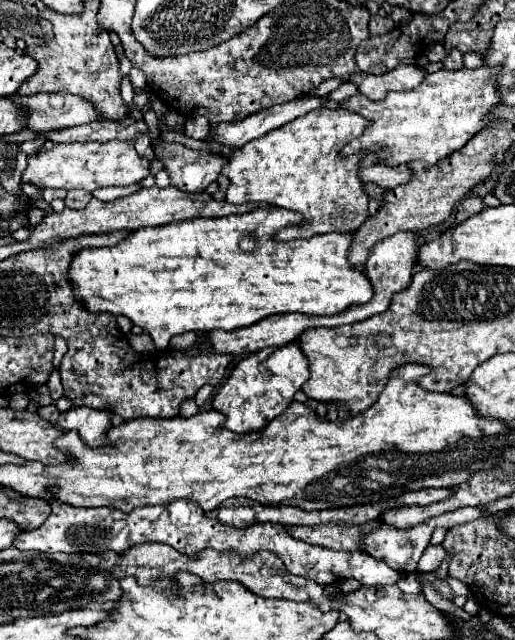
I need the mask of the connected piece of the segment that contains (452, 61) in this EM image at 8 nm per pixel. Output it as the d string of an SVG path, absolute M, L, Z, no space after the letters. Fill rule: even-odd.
M452 49L444 59L442 59L442 63L444 63L444 69L450 69L450 71L456 71L456 69L462 69L464 65L462 65L462 53L458 51L458 49Z

